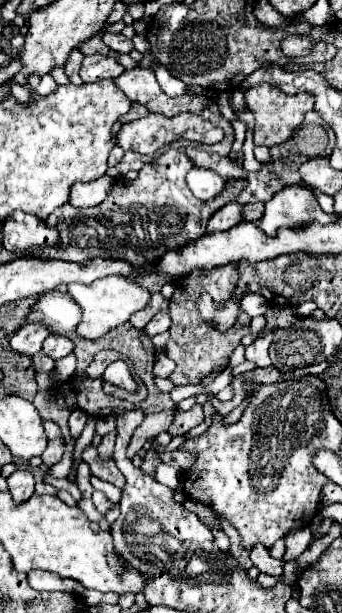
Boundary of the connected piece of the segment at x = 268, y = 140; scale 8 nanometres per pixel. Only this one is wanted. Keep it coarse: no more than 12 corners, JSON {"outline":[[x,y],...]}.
{"outline":[[270,84],[246,90],[254,144],[286,142],[314,108],[314,96],[288,96]]}

